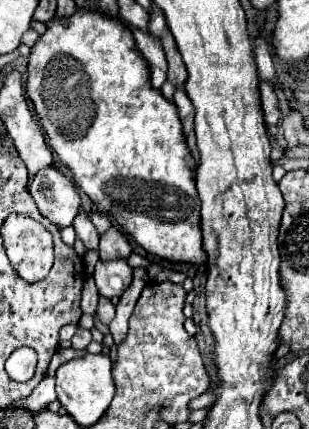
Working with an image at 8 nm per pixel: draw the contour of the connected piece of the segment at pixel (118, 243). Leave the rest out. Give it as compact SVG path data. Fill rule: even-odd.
M110 227L106 233L102 233L100 237L100 259L102 261L128 257L130 253L132 253L132 247L128 239L116 227Z

